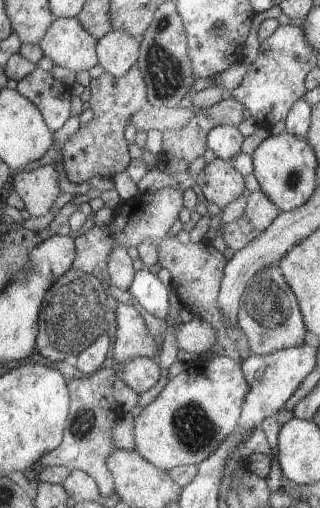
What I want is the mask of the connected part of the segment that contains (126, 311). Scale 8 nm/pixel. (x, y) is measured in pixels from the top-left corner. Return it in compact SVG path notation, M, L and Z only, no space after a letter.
M117 303L116 332L114 346L114 362L129 362L135 357L149 357L159 359L158 342L149 333L143 317L139 311L132 306Z

